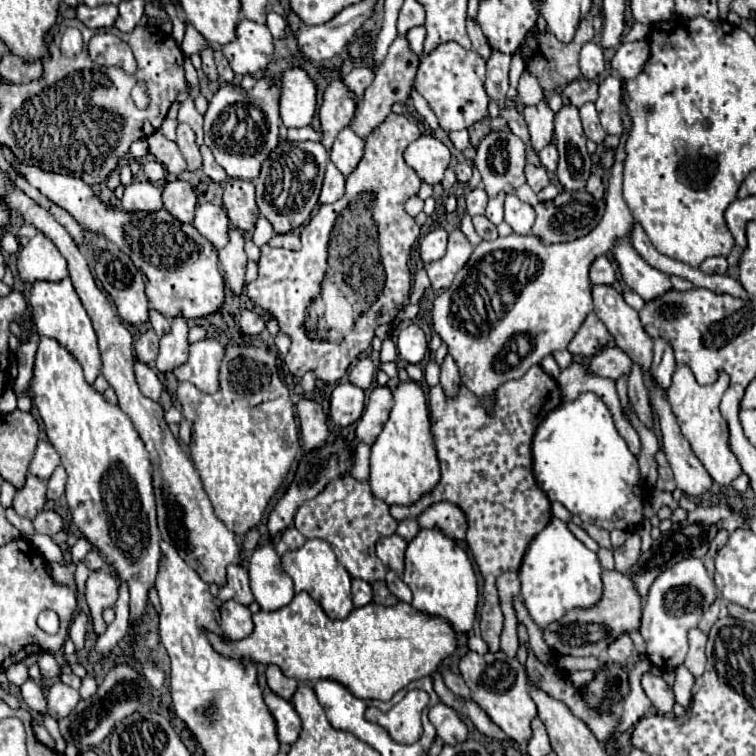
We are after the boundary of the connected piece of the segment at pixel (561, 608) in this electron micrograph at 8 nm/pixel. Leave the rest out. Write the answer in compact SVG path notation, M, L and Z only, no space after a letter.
M553 518L529 544L521 568L519 580L523 598L529 616L533 622L545 630L551 622L559 622L573 608L593 608L603 594L601 584L601 564L595 552L587 550L567 528L565 522Z

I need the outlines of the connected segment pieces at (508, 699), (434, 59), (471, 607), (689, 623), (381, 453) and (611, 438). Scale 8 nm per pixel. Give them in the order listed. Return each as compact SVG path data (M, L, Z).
M467 652L459 662L461 676L471 690L471 698L489 714L489 718L515 742L527 742L531 738L531 720L537 716L537 706L529 696L529 686L525 678L525 668L517 658L509 658L505 652L479 656L477 652Z
M447 42L421 58L415 90L427 100L443 130L465 130L489 116L489 96L485 92L485 60L475 50L465 50L457 42Z
M421 530L405 552L403 582L413 592L411 606L421 614L443 618L457 634L467 634L473 628L477 612L477 578L467 552L439 530Z
M699 558L681 560L655 578L643 602L641 618L641 636L645 638L647 658L653 666L659 670L675 670L683 664L687 654L687 632L697 626L701 614L715 602L715 598L717 586Z
M403 382L393 390L393 408L383 432L371 448L369 486L387 506L411 506L429 494L439 482L439 462L431 442L427 400L417 382Z
M593 392L579 394L573 402L563 402L539 424L533 436L533 474L551 502L561 502L571 514L577 514L583 522L591 522L605 530L629 530L635 532L643 522L643 504L647 488L641 484L639 464L627 442L619 436L613 416L603 400Z

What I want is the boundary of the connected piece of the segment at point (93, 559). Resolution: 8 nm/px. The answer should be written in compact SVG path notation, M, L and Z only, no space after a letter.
M91 550L91 552L87 552L87 556L83 558L83 564L89 568L89 570L101 570L103 568L103 558L95 552L95 550Z

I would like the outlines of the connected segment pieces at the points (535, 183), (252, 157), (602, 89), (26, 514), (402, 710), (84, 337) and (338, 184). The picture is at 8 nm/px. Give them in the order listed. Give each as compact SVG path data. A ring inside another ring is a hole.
M527 164L525 176L527 176L527 184L533 188L533 192L539 192L541 188L545 188L545 186L549 184L549 176L547 176L547 172L543 170L543 166L537 168L537 166Z
M261 78L253 90L243 92L241 86L223 84L213 96L209 110L205 112L205 146L213 152L219 166L225 168L229 178L253 180L259 176L259 170L267 156L279 144L279 78Z
M611 74L599 84L599 98L597 98L597 112L601 118L601 126L607 134L619 136L623 132L621 118L619 118L619 98L621 98L621 80Z
M27 476L27 482L23 488L17 490L17 496L13 500L13 508L19 516L33 520L43 508L45 508L45 492L47 492L47 484L41 478L35 476Z
M419 690L405 694L389 712L381 712L373 706L367 708L365 718L379 724L399 744L413 744L419 740Z
M65 278L63 282L35 282L35 286L31 288L29 304L33 310L37 334L57 340L69 354L73 354L75 360L83 368L87 384L93 384L95 378L101 374L101 358L99 358L97 338L95 338L95 330L91 326L91 320L87 316L83 304L81 304L79 296L75 294L71 280Z
M330 162L325 171L325 180L319 196L319 204L331 204L337 202L345 192L345 176L337 170L336 166Z

